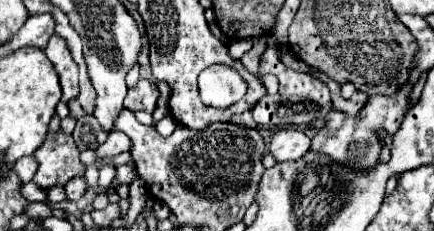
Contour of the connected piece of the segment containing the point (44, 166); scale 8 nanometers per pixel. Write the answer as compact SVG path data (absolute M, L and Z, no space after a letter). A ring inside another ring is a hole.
M61 129L49 133L45 143L33 153L39 163L33 183L41 189L51 189L55 185L65 185L77 175L85 175L85 165L79 155L73 135L65 135Z

